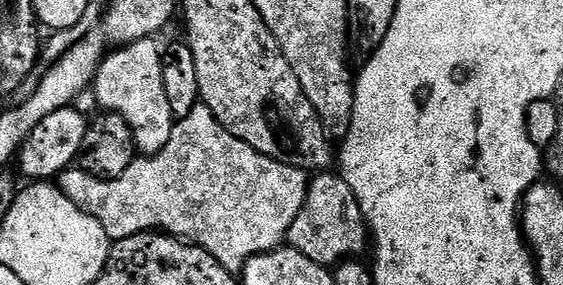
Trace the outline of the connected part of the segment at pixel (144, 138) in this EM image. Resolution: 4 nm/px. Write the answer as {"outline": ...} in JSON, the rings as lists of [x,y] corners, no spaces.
{"outline":[[[141,40],[113,49],[105,54],[94,79],[99,109],[122,116],[122,120],[130,124],[137,151],[144,156],[162,152],[177,124],[177,119],[170,112],[170,103],[166,101],[166,87],[162,85],[162,50],[154,43],[152,40]]]}

